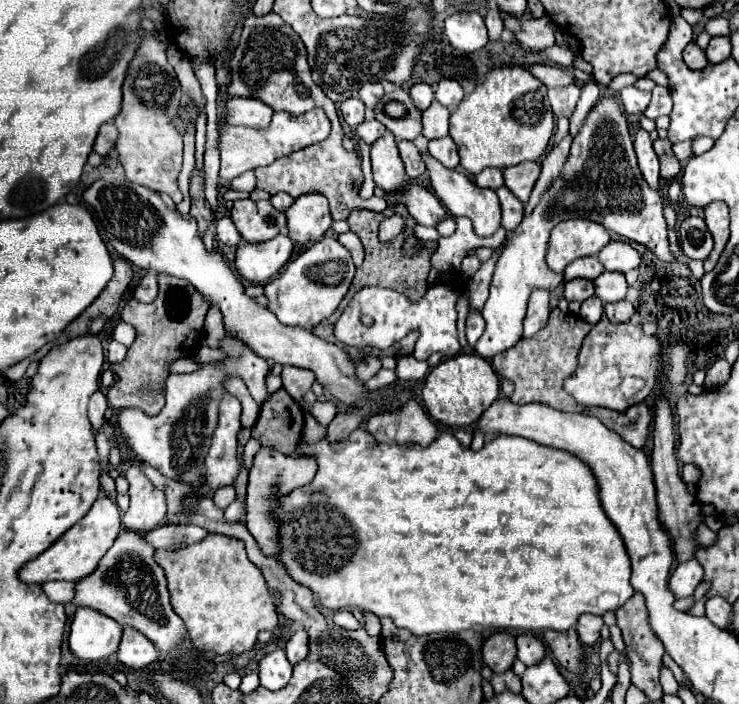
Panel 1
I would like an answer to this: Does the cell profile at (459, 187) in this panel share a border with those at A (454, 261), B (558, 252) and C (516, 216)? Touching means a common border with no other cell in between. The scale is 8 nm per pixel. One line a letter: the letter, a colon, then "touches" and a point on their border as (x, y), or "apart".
A: touches (474, 228)
B: apart
C: touches (500, 207)

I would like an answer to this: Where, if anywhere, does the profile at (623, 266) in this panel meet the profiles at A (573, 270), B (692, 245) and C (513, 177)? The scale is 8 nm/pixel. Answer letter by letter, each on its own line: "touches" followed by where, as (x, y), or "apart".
A: touches (600, 262)
B: apart
C: apart

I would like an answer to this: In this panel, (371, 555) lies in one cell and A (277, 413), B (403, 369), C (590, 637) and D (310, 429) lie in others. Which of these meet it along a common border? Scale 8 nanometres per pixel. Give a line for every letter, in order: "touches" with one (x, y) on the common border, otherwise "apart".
A: touches (295, 445)
B: apart
C: touches (585, 613)
D: touches (314, 440)

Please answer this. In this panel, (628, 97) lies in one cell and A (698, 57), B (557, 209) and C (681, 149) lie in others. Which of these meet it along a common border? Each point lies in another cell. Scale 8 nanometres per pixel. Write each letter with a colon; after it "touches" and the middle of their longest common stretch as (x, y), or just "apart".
A: apart
B: touches (623, 109)
C: apart

